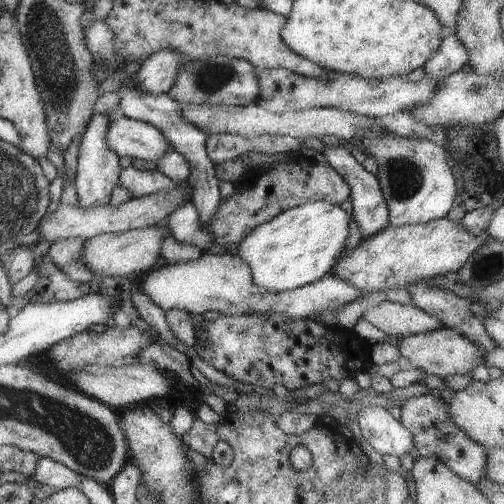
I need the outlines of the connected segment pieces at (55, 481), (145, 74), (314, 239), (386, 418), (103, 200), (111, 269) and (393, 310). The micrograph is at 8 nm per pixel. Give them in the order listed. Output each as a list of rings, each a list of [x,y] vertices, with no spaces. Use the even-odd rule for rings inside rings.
[[[42,457],[34,471],[33,478],[39,484],[48,484],[54,488],[67,489],[68,487],[78,487],[82,482],[83,475],[70,470],[67,466],[52,460],[50,457]]]
[[[160,49],[149,56],[135,72],[135,86],[144,94],[167,93],[173,87],[178,67],[185,59],[186,56],[176,50]]]
[[[319,200],[285,210],[254,227],[240,242],[237,255],[249,264],[254,284],[279,293],[314,283],[330,273],[345,248],[348,222],[353,219],[340,205]]]
[[[366,405],[356,418],[362,437],[379,454],[402,458],[415,446],[412,433],[384,407]]]
[[[102,114],[92,115],[87,124],[87,129],[81,136],[79,155],[76,163],[74,184],[78,194],[78,207],[101,207],[110,203],[114,187],[119,184],[121,166],[118,163],[119,156],[108,148],[105,136],[109,124],[115,117],[107,117]]]
[[[153,226],[121,233],[102,233],[85,240],[81,260],[94,276],[133,278],[136,274],[150,272],[163,262],[160,255],[163,238],[164,232]]]
[[[381,301],[378,306],[369,308],[362,318],[386,335],[400,338],[444,327],[441,321],[415,305],[390,301]]]

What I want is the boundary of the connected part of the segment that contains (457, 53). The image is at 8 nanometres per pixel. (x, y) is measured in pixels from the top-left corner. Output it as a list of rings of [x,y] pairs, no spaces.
[[[452,35],[442,39],[439,47],[422,66],[426,77],[436,79],[439,82],[462,70],[468,62],[467,48],[456,35]]]

